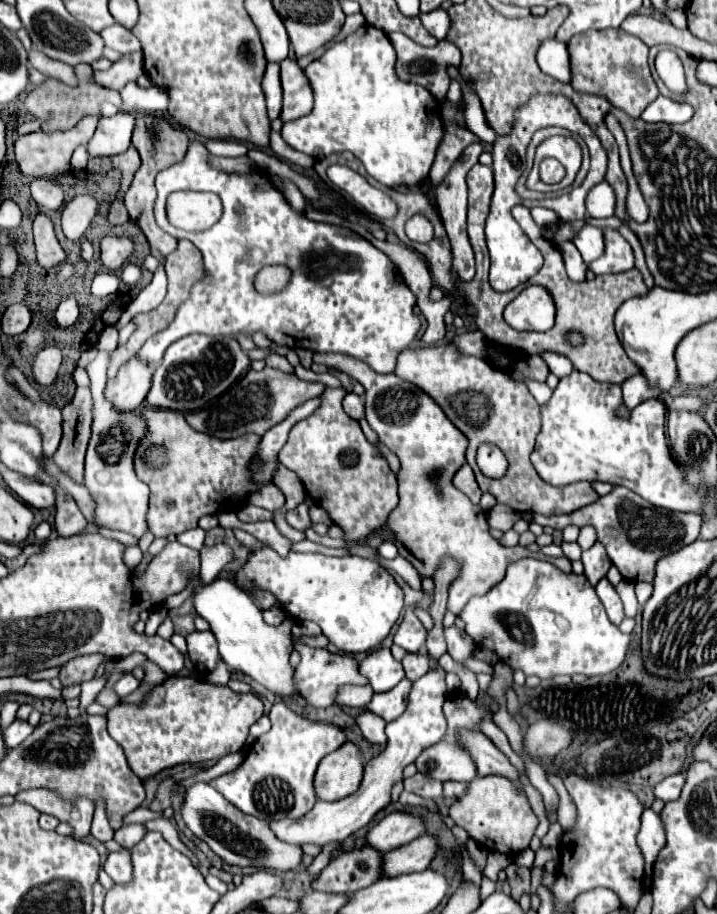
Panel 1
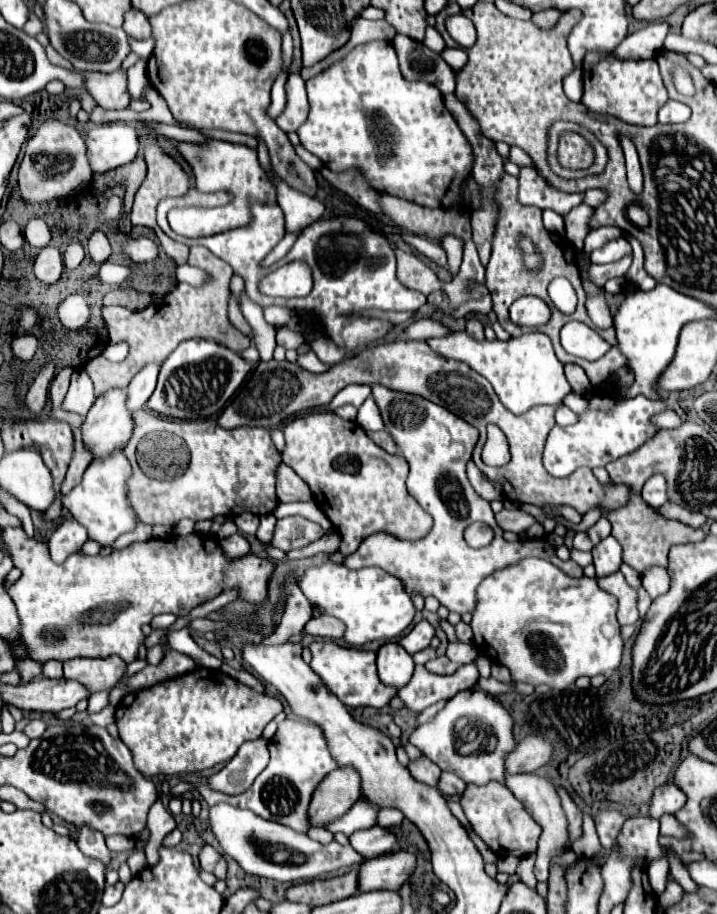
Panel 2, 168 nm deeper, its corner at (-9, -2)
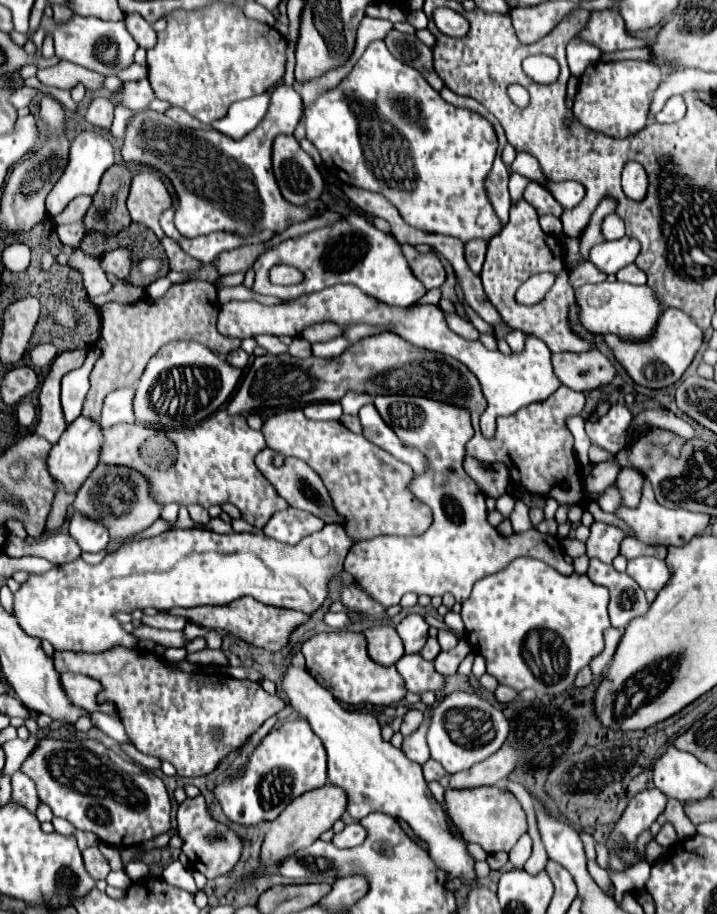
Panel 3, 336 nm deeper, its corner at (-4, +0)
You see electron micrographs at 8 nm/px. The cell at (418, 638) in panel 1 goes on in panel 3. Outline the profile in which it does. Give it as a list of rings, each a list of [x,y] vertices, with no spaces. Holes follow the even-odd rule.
[[[409,614],[397,624],[397,634],[405,644],[405,654],[415,654],[425,646],[429,624],[421,614]]]

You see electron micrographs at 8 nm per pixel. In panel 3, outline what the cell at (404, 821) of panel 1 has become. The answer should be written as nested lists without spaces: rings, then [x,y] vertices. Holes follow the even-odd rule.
[[[353,822],[353,824],[345,826],[343,832],[335,834],[331,842],[333,842],[337,848],[353,848],[353,846],[359,846],[359,844],[365,840],[365,836],[367,836],[365,828],[363,828],[359,822]]]

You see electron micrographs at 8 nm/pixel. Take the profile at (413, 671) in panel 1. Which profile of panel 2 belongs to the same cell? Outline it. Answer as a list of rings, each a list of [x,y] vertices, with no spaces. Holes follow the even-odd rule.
[[[438,656],[438,658],[430,660],[430,662],[426,662],[426,668],[428,668],[432,674],[454,674],[454,672],[460,668],[460,664],[450,662],[446,656]]]

